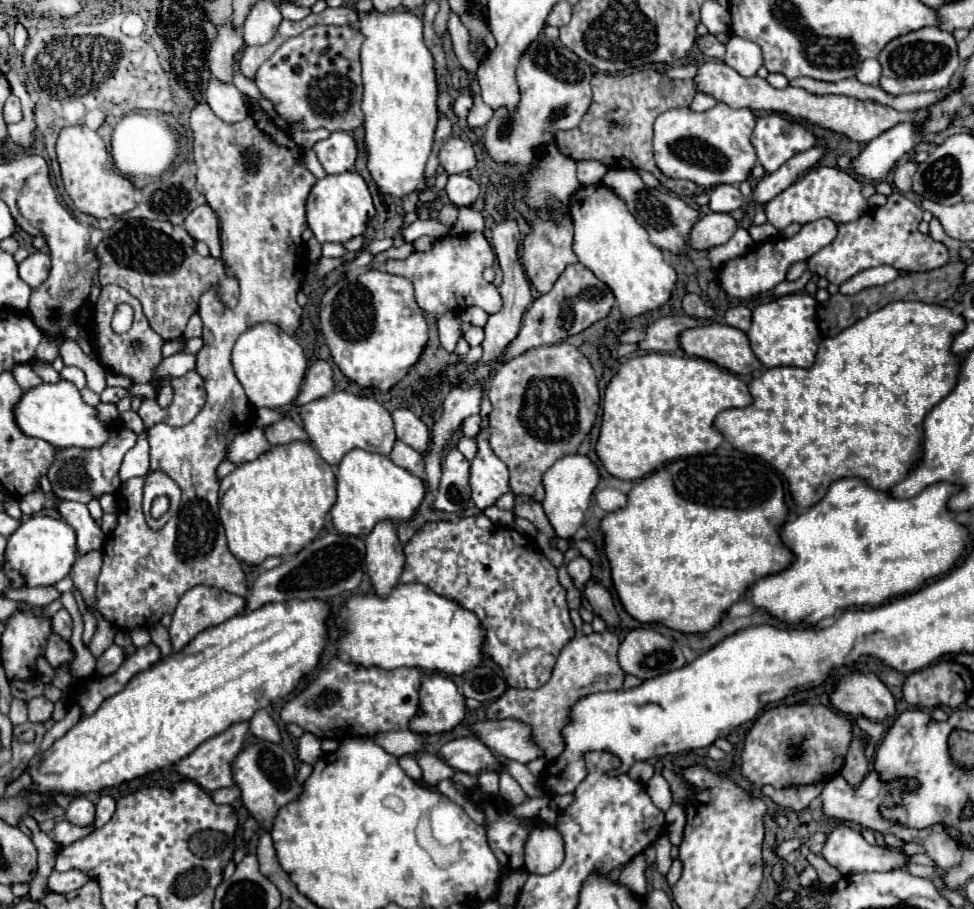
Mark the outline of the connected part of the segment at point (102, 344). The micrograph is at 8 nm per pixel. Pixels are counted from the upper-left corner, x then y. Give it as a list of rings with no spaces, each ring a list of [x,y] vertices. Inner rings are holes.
[[[114,284],[100,286],[100,296],[94,302],[94,312],[92,312],[88,332],[90,332],[90,344],[92,344],[92,350],[94,350],[94,356],[104,366],[104,370],[108,370],[108,372],[112,370],[114,374],[126,376],[126,378],[132,380],[132,384],[152,384],[154,388],[160,388],[162,378],[158,378],[154,374],[154,370],[164,360],[164,356],[162,356],[164,340],[150,328],[148,320],[146,320],[146,316],[142,312],[142,304],[130,292],[126,292],[120,286],[114,286]],[[122,302],[132,306],[134,324],[126,334],[114,334],[112,328],[110,328],[110,320],[112,320],[112,314],[116,310],[116,306],[122,304]],[[134,342],[138,342],[138,346],[134,346]]]

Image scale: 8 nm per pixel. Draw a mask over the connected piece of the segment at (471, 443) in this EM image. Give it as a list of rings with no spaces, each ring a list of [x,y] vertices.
[[[462,436],[460,440],[458,440],[458,444],[456,444],[456,448],[468,458],[468,460],[472,460],[474,456],[476,456],[476,440],[474,438],[468,438],[468,436]]]

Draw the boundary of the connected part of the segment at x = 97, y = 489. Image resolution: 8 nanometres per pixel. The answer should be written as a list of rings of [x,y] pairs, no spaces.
[[[108,428],[108,440],[100,448],[64,448],[58,450],[54,456],[54,462],[48,468],[48,480],[54,490],[54,494],[62,500],[74,500],[74,502],[90,502],[98,500],[104,494],[116,494],[120,488],[118,470],[122,464],[124,454],[136,444],[136,434],[128,428]]]

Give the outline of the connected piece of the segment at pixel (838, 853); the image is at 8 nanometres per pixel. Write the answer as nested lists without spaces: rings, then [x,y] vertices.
[[[838,826],[828,834],[822,856],[844,876],[856,872],[888,872],[904,868],[908,862],[908,856],[904,852],[870,846],[860,832],[854,832],[846,826]]]

